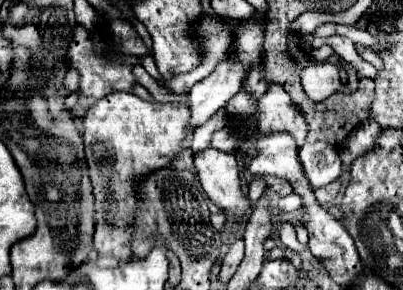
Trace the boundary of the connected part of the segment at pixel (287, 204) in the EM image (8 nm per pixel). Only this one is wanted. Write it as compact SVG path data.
M291 193L287 197L281 197L279 199L279 209L281 211L299 211L303 207L303 199L297 195L297 193Z

